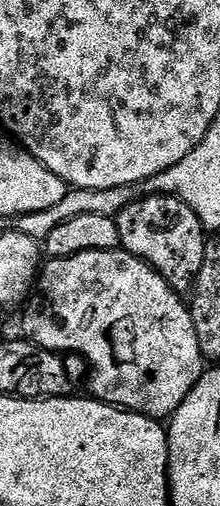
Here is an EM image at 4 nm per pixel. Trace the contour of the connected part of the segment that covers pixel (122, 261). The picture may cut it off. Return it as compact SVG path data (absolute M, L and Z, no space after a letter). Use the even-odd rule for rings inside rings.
M115 250L112 252L85 252L76 254L68 258L59 260L47 259L41 265L37 276L37 283L33 287L33 293L24 305L22 316L22 328L25 339L31 340L33 344L39 344L41 348L47 348L49 352L59 354L73 354L82 357L87 365L92 369L88 376L89 395L93 399L102 401L103 404L110 404L113 408L120 408L127 412L135 412L141 416L151 416L153 420L165 421L174 415L174 411L188 398L188 394L200 382L204 371L204 359L200 350L200 342L196 338L196 326L192 322L192 314L187 301L179 293L171 290L168 282L155 268L128 254L125 250Z

